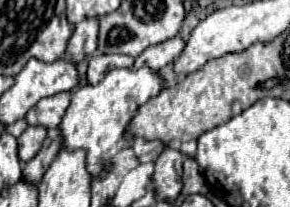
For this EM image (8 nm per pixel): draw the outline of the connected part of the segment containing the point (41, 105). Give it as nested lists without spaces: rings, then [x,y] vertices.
[[[59,92],[49,98],[43,98],[27,112],[25,120],[33,126],[55,128],[59,126],[65,110],[69,108],[69,102],[71,102],[71,92]]]

